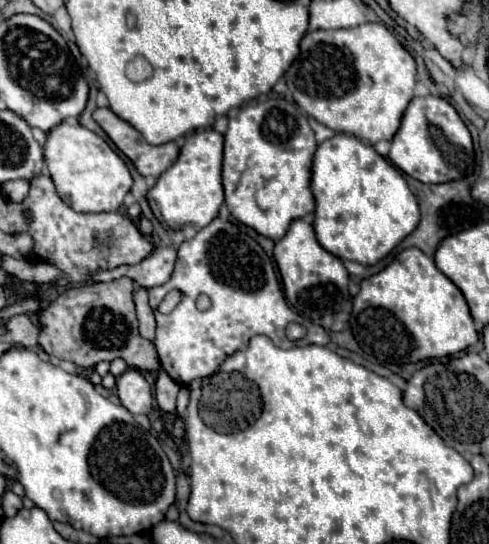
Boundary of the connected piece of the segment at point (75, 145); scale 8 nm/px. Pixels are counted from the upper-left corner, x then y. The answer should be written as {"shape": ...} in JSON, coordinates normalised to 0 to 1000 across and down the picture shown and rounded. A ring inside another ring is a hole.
{"shape":[[[129,222],[96,241],[88,285],[121,362],[153,388],[239,388],[252,373],[256,355],[272,340],[272,329],[252,292],[219,267],[219,259],[211,259],[202,248],[174,237],[157,222]]]}

